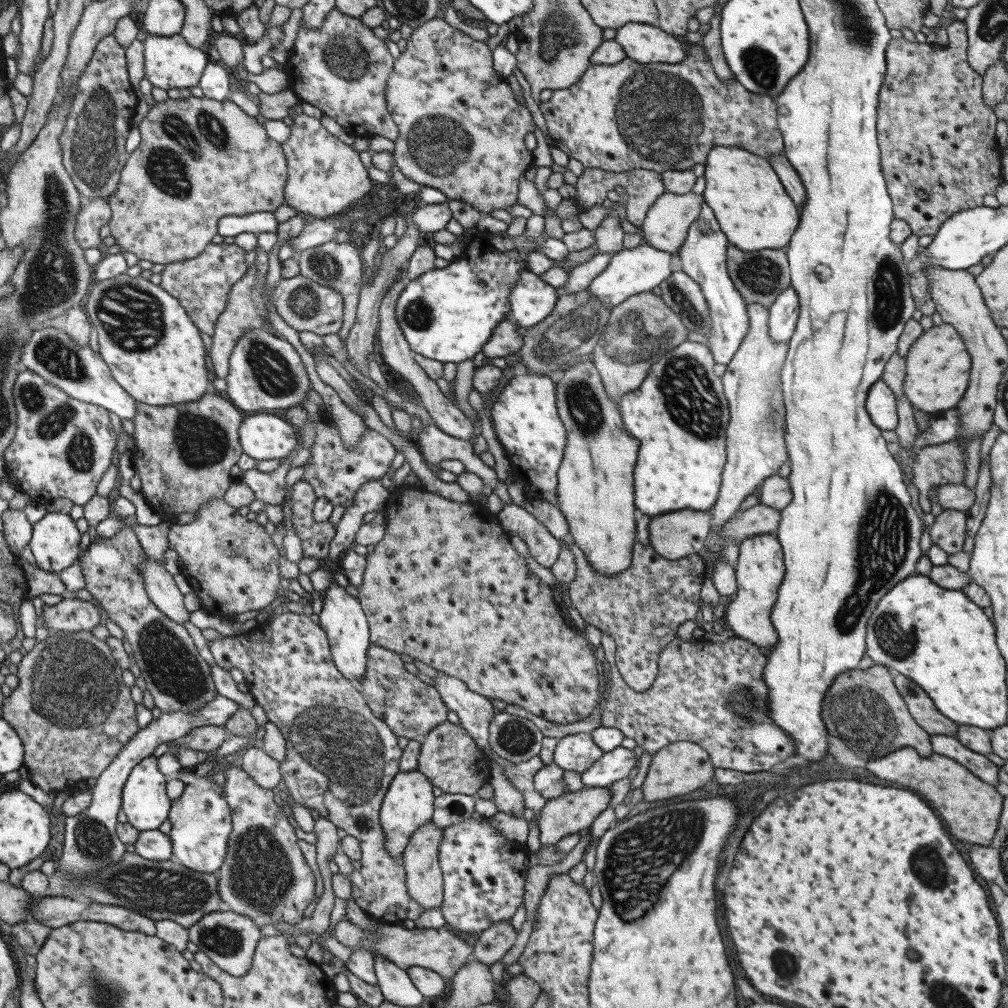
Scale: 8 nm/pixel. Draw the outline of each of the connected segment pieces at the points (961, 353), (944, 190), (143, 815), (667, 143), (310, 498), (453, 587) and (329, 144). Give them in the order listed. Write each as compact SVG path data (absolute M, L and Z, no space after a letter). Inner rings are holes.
M950 324L933 325L922 333L905 356L905 397L913 407L935 416L950 408L956 408L962 400L971 373L971 356L959 335Z
M954 18L946 46L909 42L901 37L893 38L885 50L887 69L879 90L877 116L881 170L893 202L895 218L905 220L919 238L934 237L942 223L953 214L982 206L984 196L994 195L1004 182L1001 148L995 136L998 120L993 109L983 102L983 77L968 64L967 48L967 26ZM918 189L927 192L928 199L920 199L916 193Z
M154 755L144 757L131 770L124 783L121 808L127 816L127 821L140 832L158 829L160 824L169 818L171 800L166 795L166 775L158 769Z
M686 43L686 56L678 64L648 63L640 64L631 58L624 58L616 64L590 65L579 81L565 89L554 90L552 98L546 102L541 101L540 110L546 119L548 132L554 140L554 146L566 153L569 158L574 158L585 168L600 168L606 172L626 173L635 169L644 169L662 174L666 171L684 171L693 169L696 164L706 165L710 150L716 146L738 147L761 156L768 160L771 155L780 155L784 152L783 139L778 130L778 114L775 99L768 95L753 93L746 90L732 75L727 81L718 78L715 68L711 65L709 55L698 43Z
M306 481L295 482L289 488L289 505L293 530L301 538L303 556L324 559L328 556L330 543L336 536L337 525L330 521L315 521L313 508L317 494Z
M414 489L402 490L391 493L385 504L385 517L387 527L382 540L375 545L375 549L366 555L367 565L364 571L364 583L358 589L358 602L362 606L368 620L369 641L392 652L406 654L428 666L432 666L439 672L445 672L463 680L467 687L482 696L492 699L500 699L508 704L521 706L524 710L535 716L544 718L548 722L558 725L568 725L580 722L588 718L594 707L598 704L600 691L598 686L598 668L596 658L588 646L586 637L577 634L570 626L566 626L564 618L560 616L557 602L553 598L552 588L534 573L530 572L526 560L520 557L518 551L510 543L510 535L501 527L495 512L490 512L484 505L476 502L456 502L448 500L439 494Z
M303 113L296 115L292 121L292 125L288 127L290 137L282 145L287 160L287 180L284 185L285 202L309 219L334 217L342 214L352 205L362 203L373 190L374 182L360 161L359 153L350 146L346 146L336 136L332 136L316 118L311 118Z

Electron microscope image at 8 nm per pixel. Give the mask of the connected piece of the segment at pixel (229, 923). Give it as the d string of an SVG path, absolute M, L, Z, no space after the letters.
M216 911L205 914L189 930L189 941L195 944L197 950L207 954L216 966L232 976L244 976L248 972L253 961L255 948L260 937L263 936L260 933L260 927L251 918L234 911Z

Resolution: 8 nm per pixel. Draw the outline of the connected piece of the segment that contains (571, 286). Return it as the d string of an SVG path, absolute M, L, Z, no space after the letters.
M596 254L588 262L580 264L573 268L569 275L566 284L562 287L556 288L556 294L560 295L572 295L572 293L578 293L587 289L589 284L596 276L606 269L610 259L614 254Z

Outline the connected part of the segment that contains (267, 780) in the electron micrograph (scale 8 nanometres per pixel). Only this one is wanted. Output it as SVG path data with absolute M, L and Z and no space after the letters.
M259 745L246 749L240 761L241 767L251 776L253 783L265 789L282 786L280 763L268 756Z

